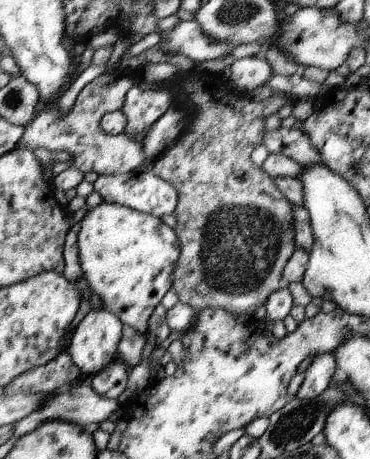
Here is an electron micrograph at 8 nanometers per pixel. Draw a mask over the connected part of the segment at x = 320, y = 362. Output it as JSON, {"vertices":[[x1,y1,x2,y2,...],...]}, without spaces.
{"vertices":[[332,352,314,356,312,364,304,372,304,382,298,388,294,398,298,398,302,402,302,400,314,400,314,398,322,396,322,392,326,388,330,388,330,378,334,374,336,374,336,362,334,362]]}

